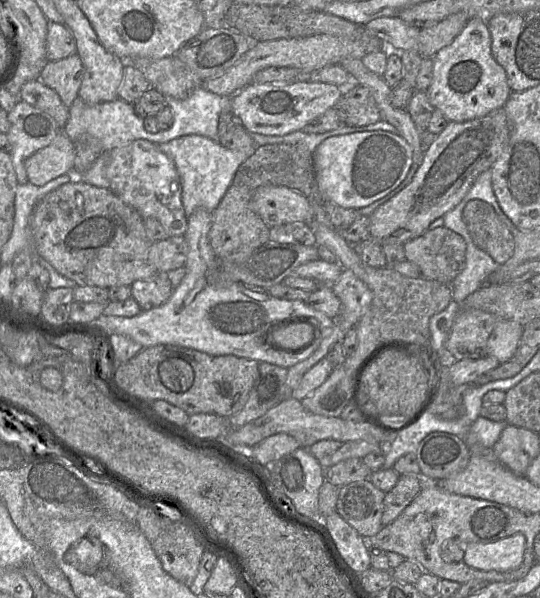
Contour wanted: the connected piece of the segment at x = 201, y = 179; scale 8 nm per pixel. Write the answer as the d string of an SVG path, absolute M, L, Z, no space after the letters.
M190 134L158 144L159 149L174 163L182 184L182 204L187 218L198 208L213 213L232 183L239 166L257 149L232 150L222 146L218 139Z

